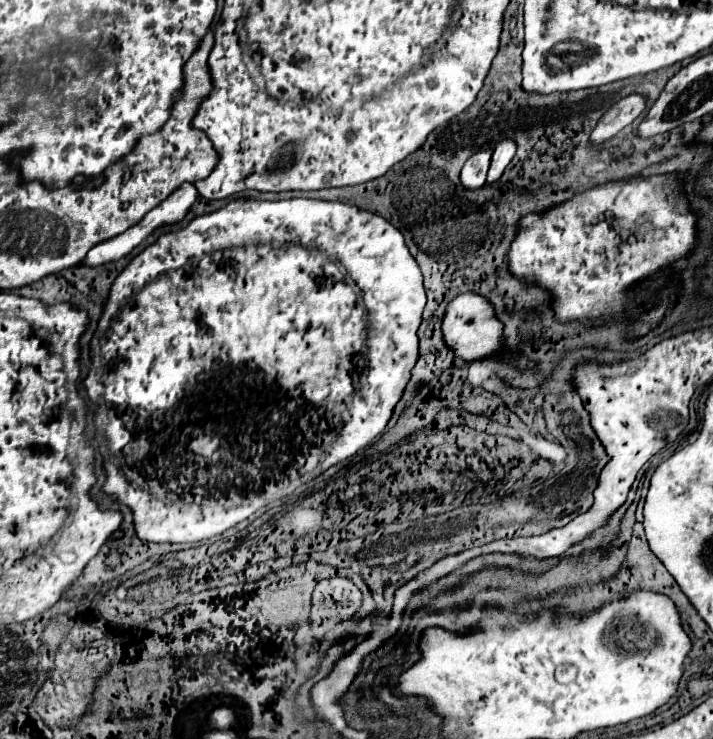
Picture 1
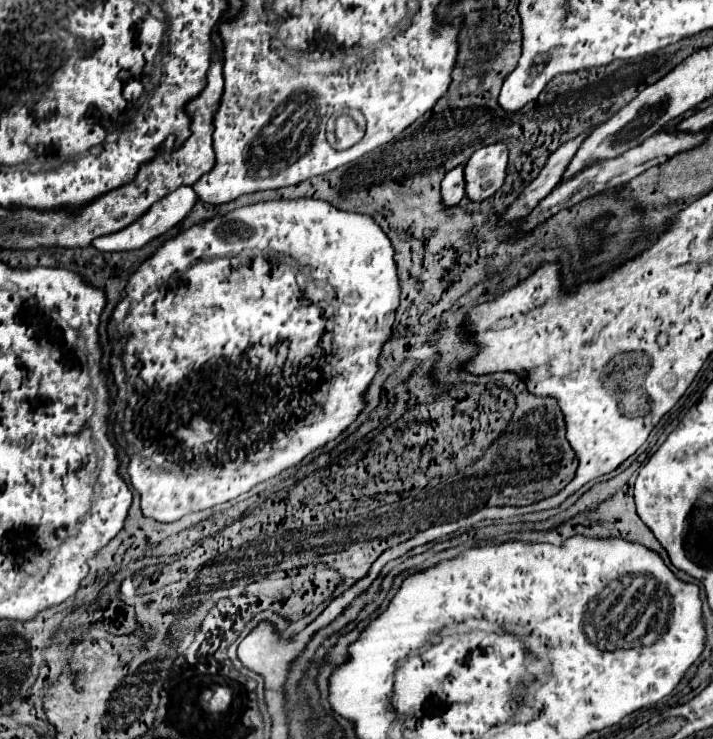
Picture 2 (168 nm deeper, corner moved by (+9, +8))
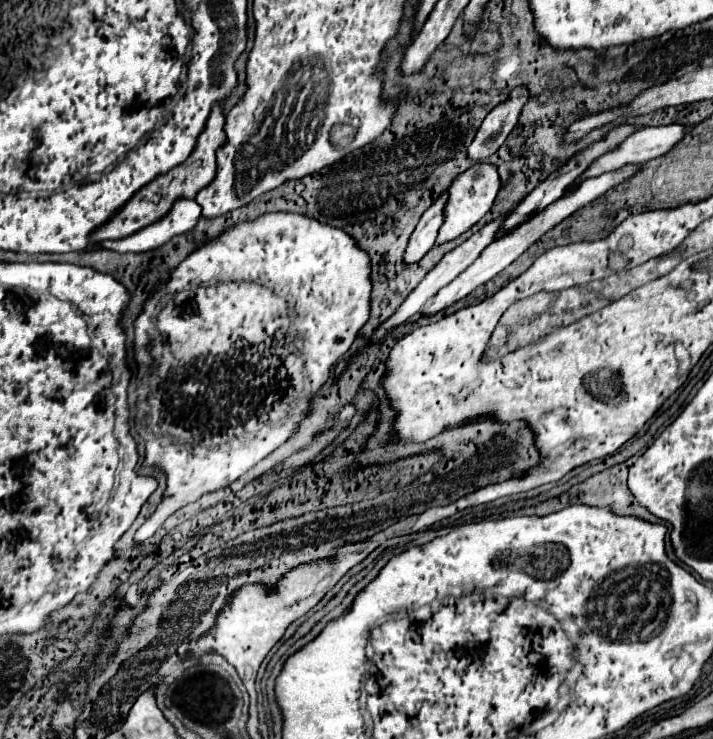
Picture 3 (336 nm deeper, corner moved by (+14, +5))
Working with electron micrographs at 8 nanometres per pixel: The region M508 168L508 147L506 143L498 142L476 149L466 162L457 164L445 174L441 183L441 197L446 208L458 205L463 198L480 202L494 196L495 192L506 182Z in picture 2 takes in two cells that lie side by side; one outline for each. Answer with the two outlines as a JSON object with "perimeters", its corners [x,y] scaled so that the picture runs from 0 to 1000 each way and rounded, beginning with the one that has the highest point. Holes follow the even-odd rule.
{"perimeters":[[[[698,192],[668,202],[651,223],[651,261],[665,273],[683,271],[710,246],[712,199]]],[[[654,219],[641,222],[621,241],[619,267],[626,281],[642,277],[649,268],[654,268],[654,261],[651,261],[651,223]]]]}

